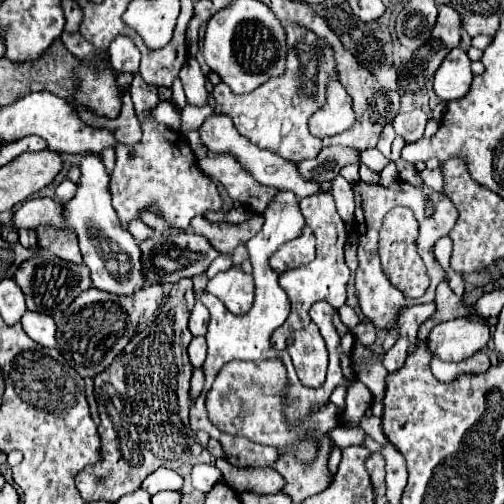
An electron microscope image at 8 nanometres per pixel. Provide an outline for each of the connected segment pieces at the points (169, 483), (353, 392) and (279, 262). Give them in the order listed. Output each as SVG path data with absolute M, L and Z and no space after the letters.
M158 468L142 482L142 490L146 490L152 496L162 490L180 490L180 488L182 488L182 476L168 468Z
M354 380L354 384L350 384L348 388L346 410L342 412L342 426L358 426L360 418L370 408L370 402L372 402L370 390L360 380Z
M310 226L304 228L302 236L296 240L286 242L272 258L270 258L270 266L282 274L286 270L304 266L308 262L314 260L314 234L310 230Z

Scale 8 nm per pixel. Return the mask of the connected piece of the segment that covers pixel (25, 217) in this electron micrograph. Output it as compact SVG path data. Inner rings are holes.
M30 198L14 212L14 226L18 230L22 228L36 230L40 224L66 228L62 220L62 208L52 198Z

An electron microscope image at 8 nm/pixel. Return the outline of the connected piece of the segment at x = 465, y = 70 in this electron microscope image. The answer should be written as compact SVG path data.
M454 48L434 74L434 94L442 102L458 100L470 90L472 76L468 54L462 48Z

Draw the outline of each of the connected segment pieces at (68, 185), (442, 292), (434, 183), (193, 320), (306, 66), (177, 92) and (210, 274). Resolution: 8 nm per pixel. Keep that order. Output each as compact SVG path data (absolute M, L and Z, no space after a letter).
M64 178L56 188L56 200L62 200L62 202L70 200L74 196L74 192L76 192L76 184L70 178Z
M444 282L444 284L438 286L438 290L436 290L436 300L434 300L434 302L436 302L438 310L436 310L436 314L434 314L430 320L426 320L426 322L420 326L420 330L418 330L418 340L426 340L428 334L430 334L430 330L432 330L436 324L440 324L440 322L454 320L454 318L462 318L462 316L470 316L470 314L476 316L474 308L468 306L466 302L462 302L462 300L450 290L448 282Z
M436 168L436 170L422 170L420 172L420 178L422 178L422 181L432 188L433 190L438 190L438 192L442 192L442 172Z
M198 300L194 310L192 310L192 316L190 316L190 332L192 336L206 336L206 330L208 330L208 310L206 306Z
M286 26L286 34L288 64L280 78L268 80L246 96L236 96L223 82L216 85L211 93L216 100L214 112L228 114L244 138L260 148L280 154L286 160L302 162L306 158L318 156L322 150L322 140L308 132L308 120L326 102L326 82L336 74L336 62L328 42L314 32L302 26Z
M176 78L171 87L172 99L171 102L176 105L177 108L182 109L186 106L187 100L184 94L183 86L179 78Z
M221 255L214 259L206 271L208 279L213 278L219 272L226 271L233 266L231 256Z

